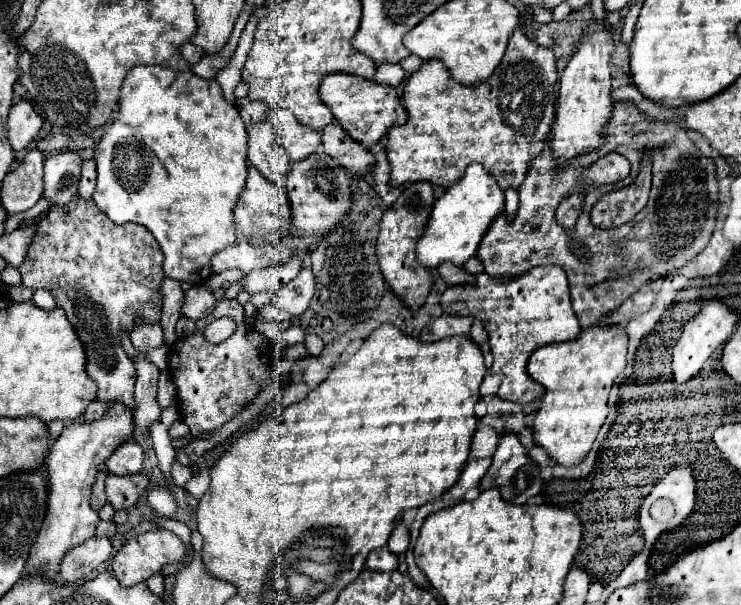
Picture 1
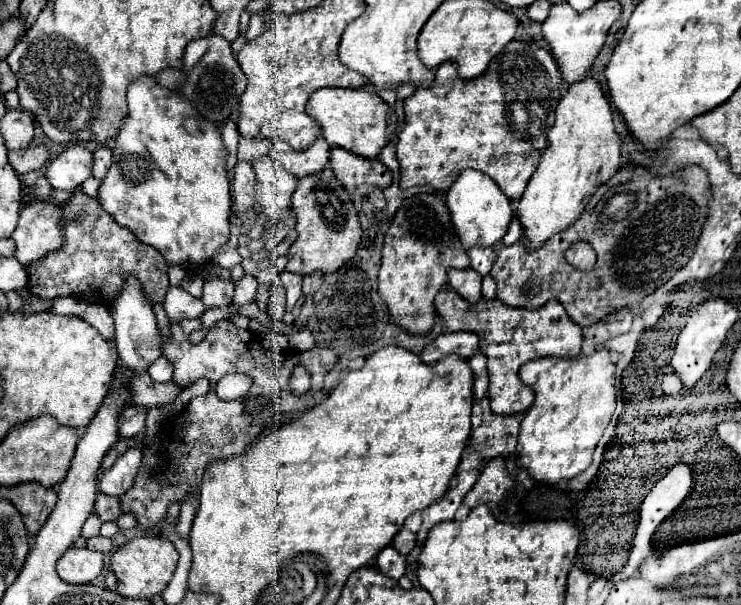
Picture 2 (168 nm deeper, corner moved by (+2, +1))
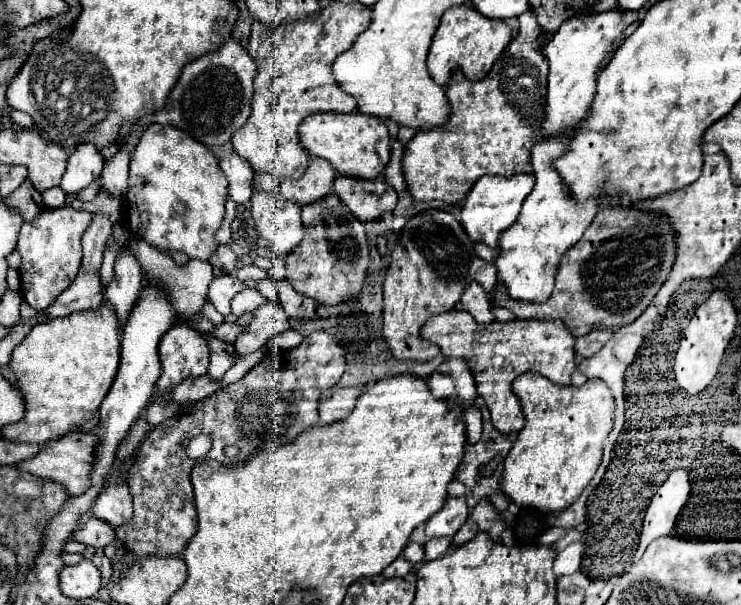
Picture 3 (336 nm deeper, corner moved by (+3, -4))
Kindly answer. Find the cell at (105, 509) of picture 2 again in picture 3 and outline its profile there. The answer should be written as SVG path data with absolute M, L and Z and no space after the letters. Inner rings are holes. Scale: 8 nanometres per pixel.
M92 516L72 534L72 538L76 542L82 542L84 546L90 548L100 548L104 550L106 546L110 546L116 540L114 530L108 524L102 524L100 520L94 520Z

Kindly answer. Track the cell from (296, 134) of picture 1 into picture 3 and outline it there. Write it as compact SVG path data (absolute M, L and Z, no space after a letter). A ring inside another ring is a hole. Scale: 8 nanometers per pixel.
M312 158L308 164L308 170L298 180L280 180L282 196L288 202L294 202L298 206L306 206L312 202L318 202L326 198L332 192L332 184L336 180L336 172L326 164L326 160Z

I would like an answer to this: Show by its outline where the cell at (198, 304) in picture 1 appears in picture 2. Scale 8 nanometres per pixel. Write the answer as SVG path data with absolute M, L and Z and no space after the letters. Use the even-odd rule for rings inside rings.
M213 279L213 281L207 281L205 287L203 287L201 301L203 301L203 305L205 305L207 309L227 305L227 303L231 303L233 289L235 289L235 283L227 281L227 279Z

